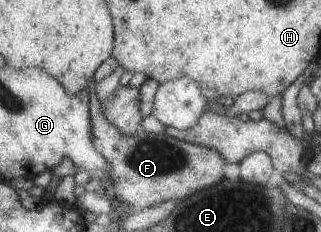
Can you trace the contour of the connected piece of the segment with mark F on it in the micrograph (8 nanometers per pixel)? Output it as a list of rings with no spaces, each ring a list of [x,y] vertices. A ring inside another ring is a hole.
[[[93,92],[90,95],[94,145],[103,156],[106,156],[112,166],[110,176],[114,181],[115,199],[127,202],[135,208],[135,211],[142,211],[165,202],[165,200],[177,199],[180,201],[192,194],[199,193],[200,190],[208,189],[224,179],[223,168],[225,168],[227,160],[218,150],[176,139],[169,136],[162,128],[151,133],[144,128],[139,128],[135,134],[127,137],[118,127],[113,126],[107,120],[102,100],[97,92]]]

